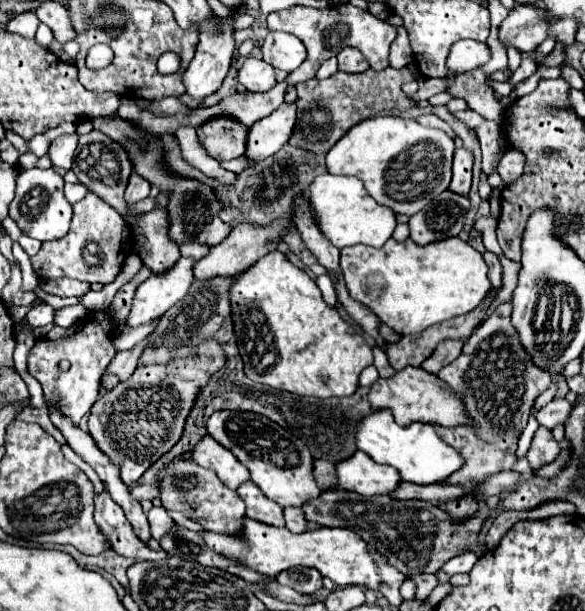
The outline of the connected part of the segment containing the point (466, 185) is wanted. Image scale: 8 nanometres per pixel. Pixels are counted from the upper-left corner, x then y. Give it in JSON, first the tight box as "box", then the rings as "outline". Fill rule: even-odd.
{"box":[449,147,473,197],"outline":[[[459,147],[455,149],[453,159],[453,179],[449,185],[449,191],[467,197],[471,189],[471,169],[473,169],[473,151]]]}

